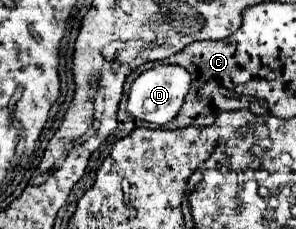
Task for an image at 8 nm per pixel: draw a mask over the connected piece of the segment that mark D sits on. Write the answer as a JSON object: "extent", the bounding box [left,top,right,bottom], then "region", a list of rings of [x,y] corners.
{"extent":[128,64,190,126],"region":[[[160,64],[160,66],[154,66],[146,72],[142,72],[132,88],[130,88],[130,94],[128,94],[128,112],[138,118],[138,120],[144,120],[144,122],[152,122],[152,124],[158,124],[158,126],[164,126],[166,122],[170,122],[172,118],[178,116],[180,112],[180,106],[188,94],[188,88],[190,88],[190,74],[186,68],[180,68],[180,66],[172,66],[172,64]]]}

